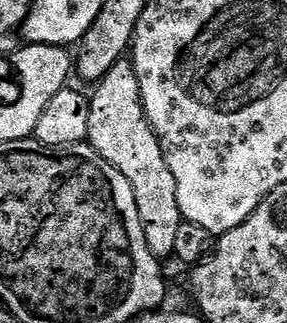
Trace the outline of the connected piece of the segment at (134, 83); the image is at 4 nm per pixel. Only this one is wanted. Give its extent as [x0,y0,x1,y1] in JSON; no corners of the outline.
[88,66,184,258]

